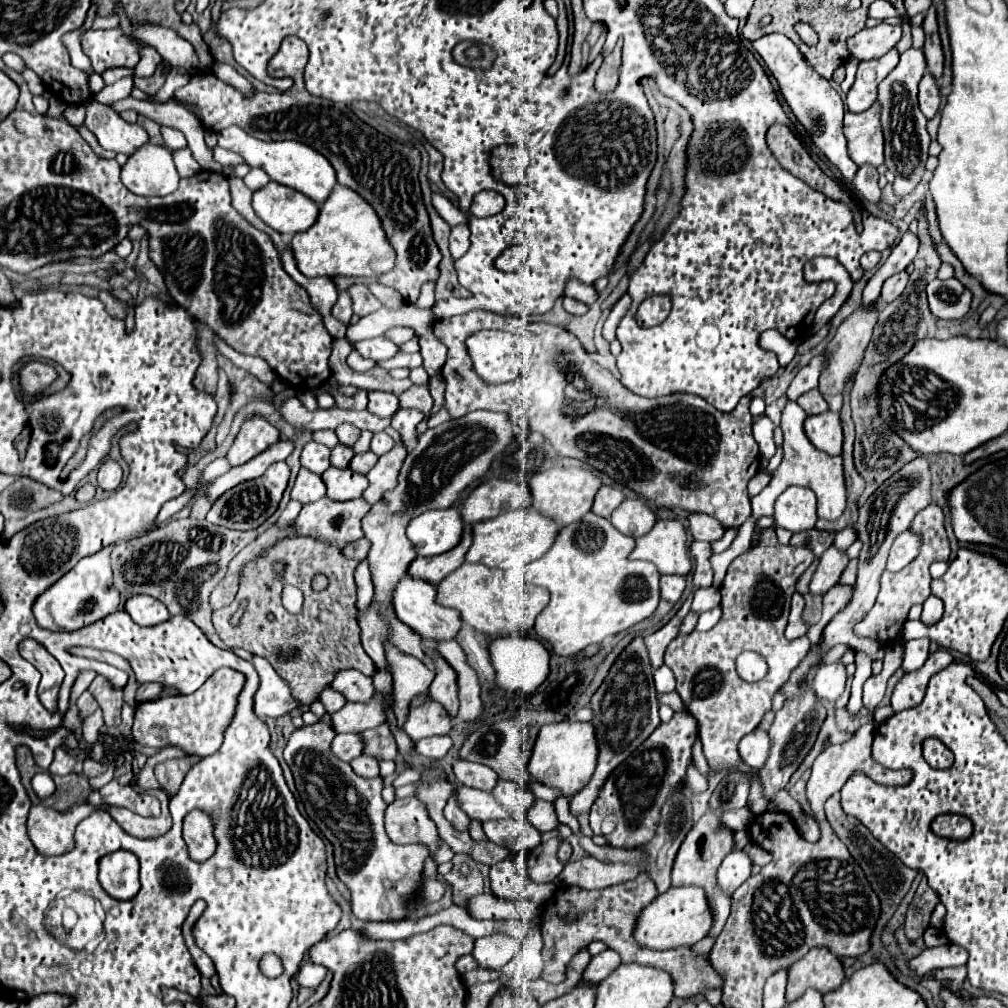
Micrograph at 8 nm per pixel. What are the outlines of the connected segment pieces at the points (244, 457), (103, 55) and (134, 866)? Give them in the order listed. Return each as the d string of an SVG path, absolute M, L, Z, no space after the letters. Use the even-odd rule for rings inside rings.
M257 414L253 418L247 418L241 424L241 430L239 430L233 446L227 452L227 460L231 466L245 464L253 456L257 456L257 452L263 452L277 440L279 440L279 430L275 426L271 426L265 420L265 416Z
M121 26L109 30L87 30L81 36L81 44L93 70L99 74L103 74L107 68L135 68L141 58L139 42L133 38L129 40Z
M117 850L101 858L99 882L103 890L118 900L131 900L140 888L138 858L129 851Z

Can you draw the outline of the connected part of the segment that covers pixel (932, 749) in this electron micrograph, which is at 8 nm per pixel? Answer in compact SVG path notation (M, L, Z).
M925 740L923 756L933 768L949 768L953 764L953 754L941 744L941 740Z

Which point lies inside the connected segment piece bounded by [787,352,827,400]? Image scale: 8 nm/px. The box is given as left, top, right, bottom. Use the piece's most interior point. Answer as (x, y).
(807, 378)

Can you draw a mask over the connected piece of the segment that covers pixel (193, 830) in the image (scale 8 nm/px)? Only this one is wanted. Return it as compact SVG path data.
M189 812L183 820L183 840L189 850L189 858L207 860L215 852L213 826L203 812Z

